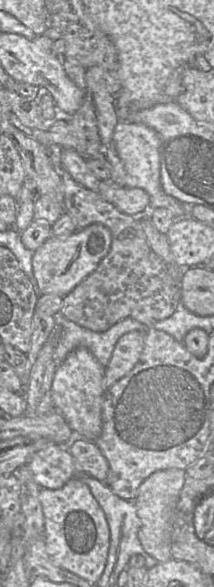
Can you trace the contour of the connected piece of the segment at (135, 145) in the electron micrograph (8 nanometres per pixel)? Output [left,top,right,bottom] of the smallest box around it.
[113,122,197,218]

